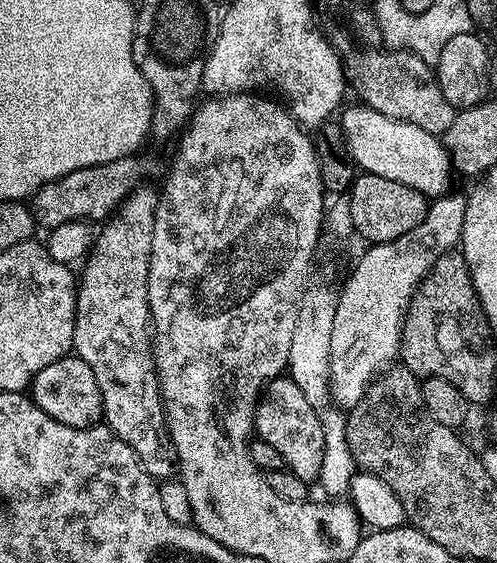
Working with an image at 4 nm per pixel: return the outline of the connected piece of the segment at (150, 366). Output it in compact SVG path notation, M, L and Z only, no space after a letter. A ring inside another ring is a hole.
M144 187L132 191L121 202L116 214L104 220L102 227L105 228L96 232L93 249L83 263L85 273L79 277L73 351L77 358L91 365L91 373L95 373L95 381L99 381L104 426L116 433L137 454L137 460L147 474L158 481L164 481L174 474L175 454L173 444L165 440L167 424L161 399L161 381L157 375L157 363L153 360L147 293L151 237L155 237L155 213L159 195L156 190Z

